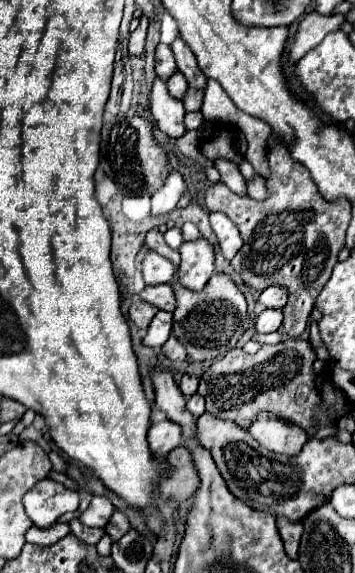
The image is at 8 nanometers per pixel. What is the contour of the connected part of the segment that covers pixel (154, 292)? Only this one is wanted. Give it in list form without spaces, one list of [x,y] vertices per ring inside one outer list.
[[[146,285],[140,293],[142,301],[162,309],[162,311],[174,311],[176,309],[176,297],[174,289],[170,285]]]

